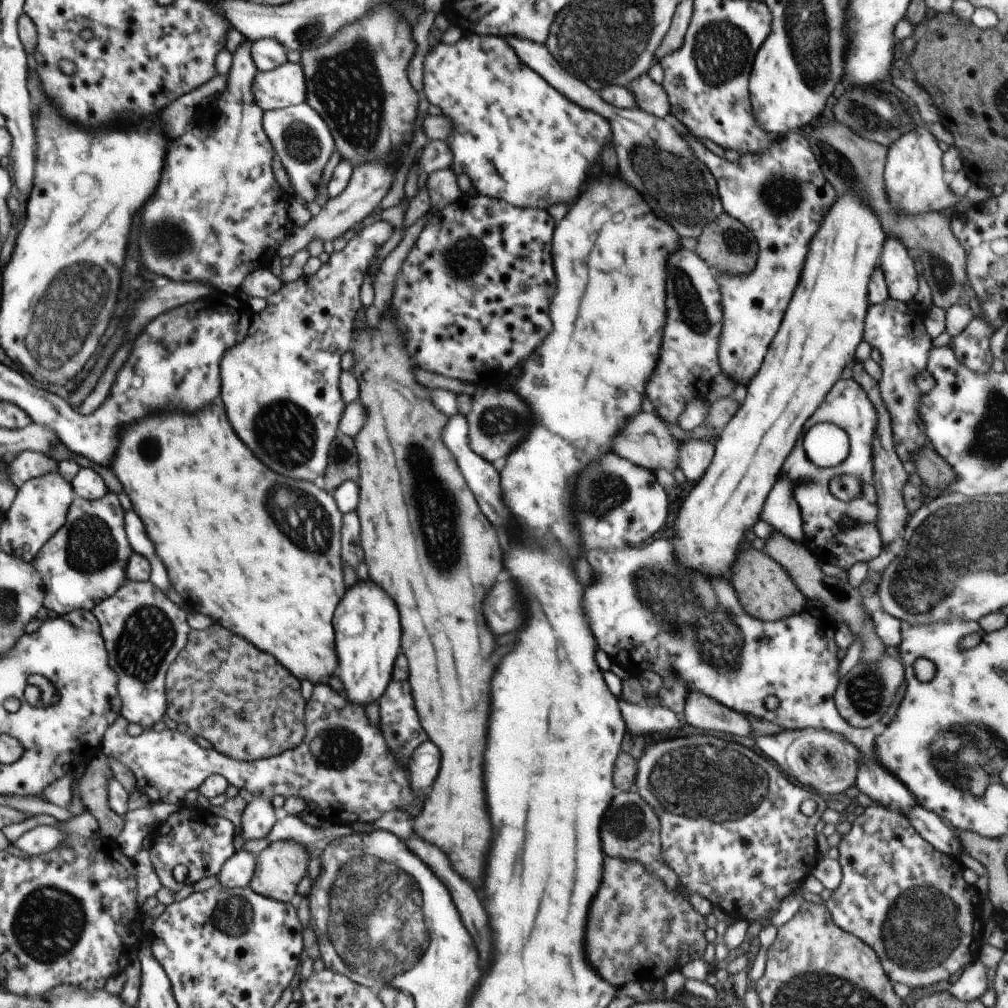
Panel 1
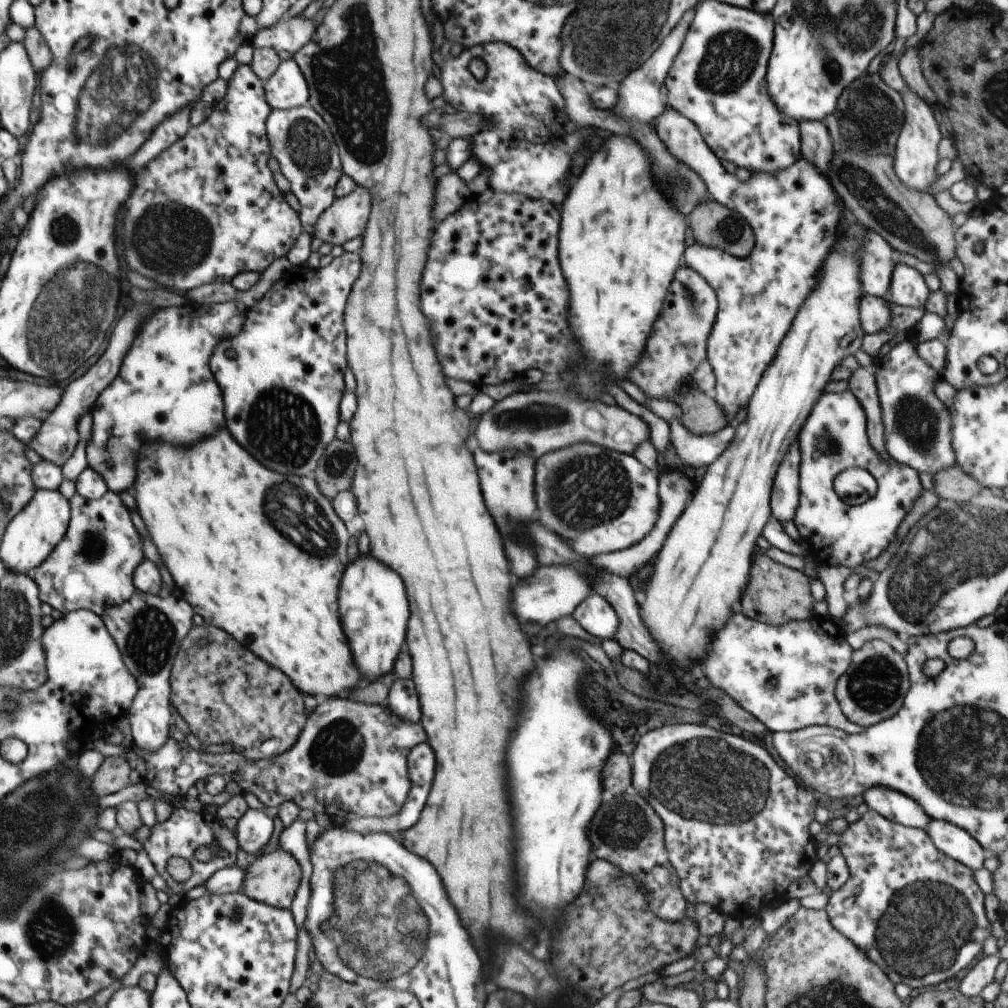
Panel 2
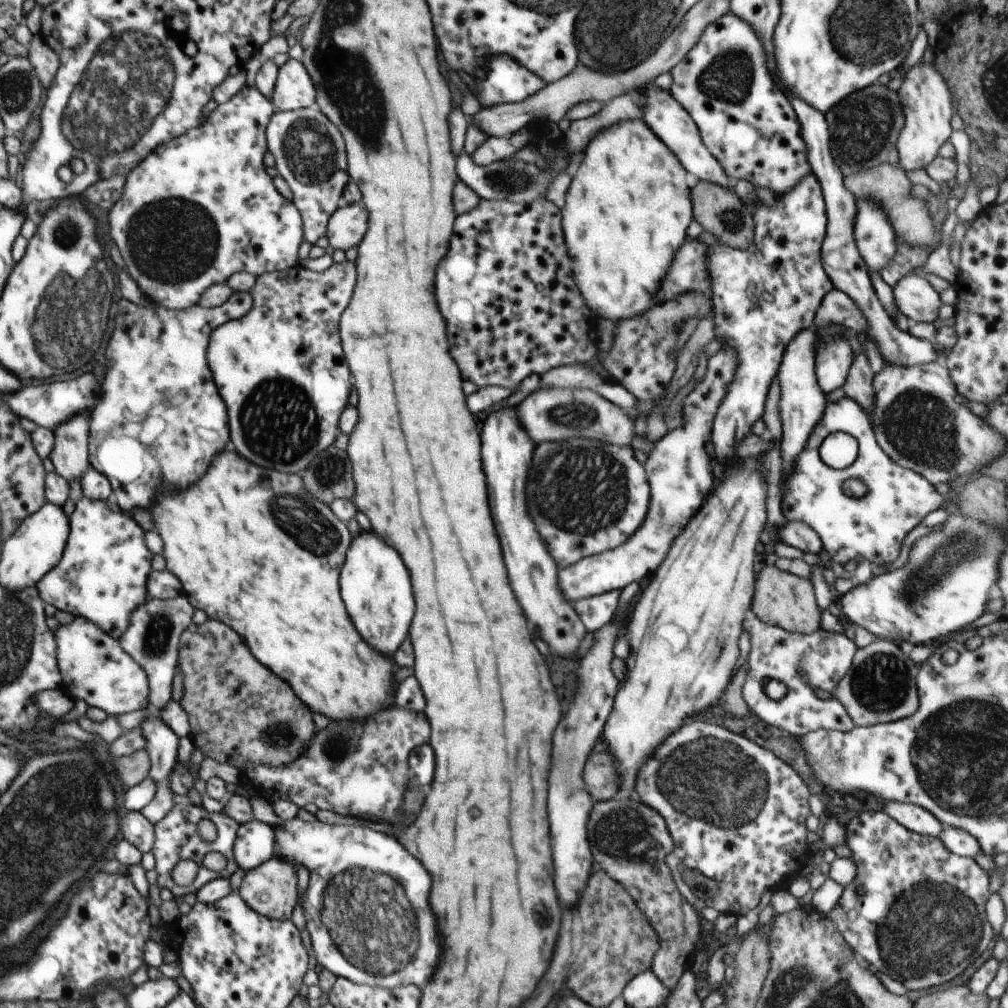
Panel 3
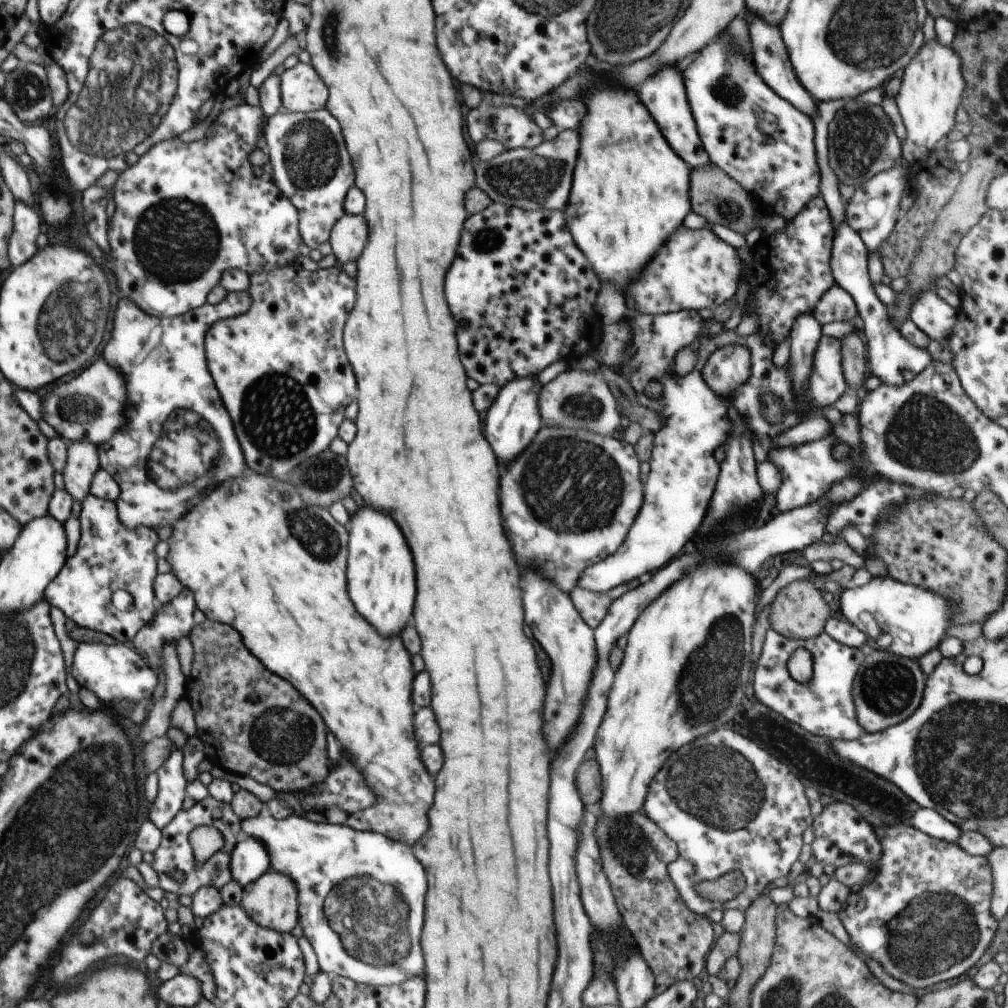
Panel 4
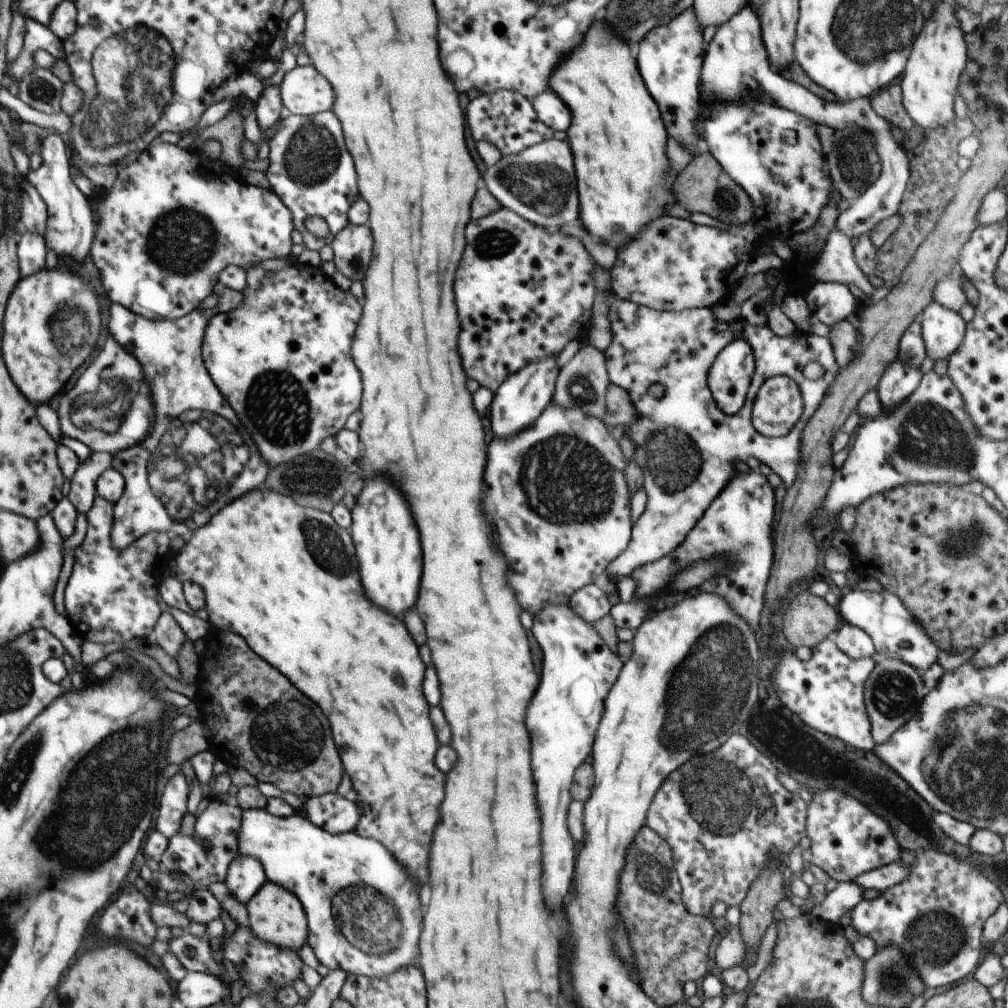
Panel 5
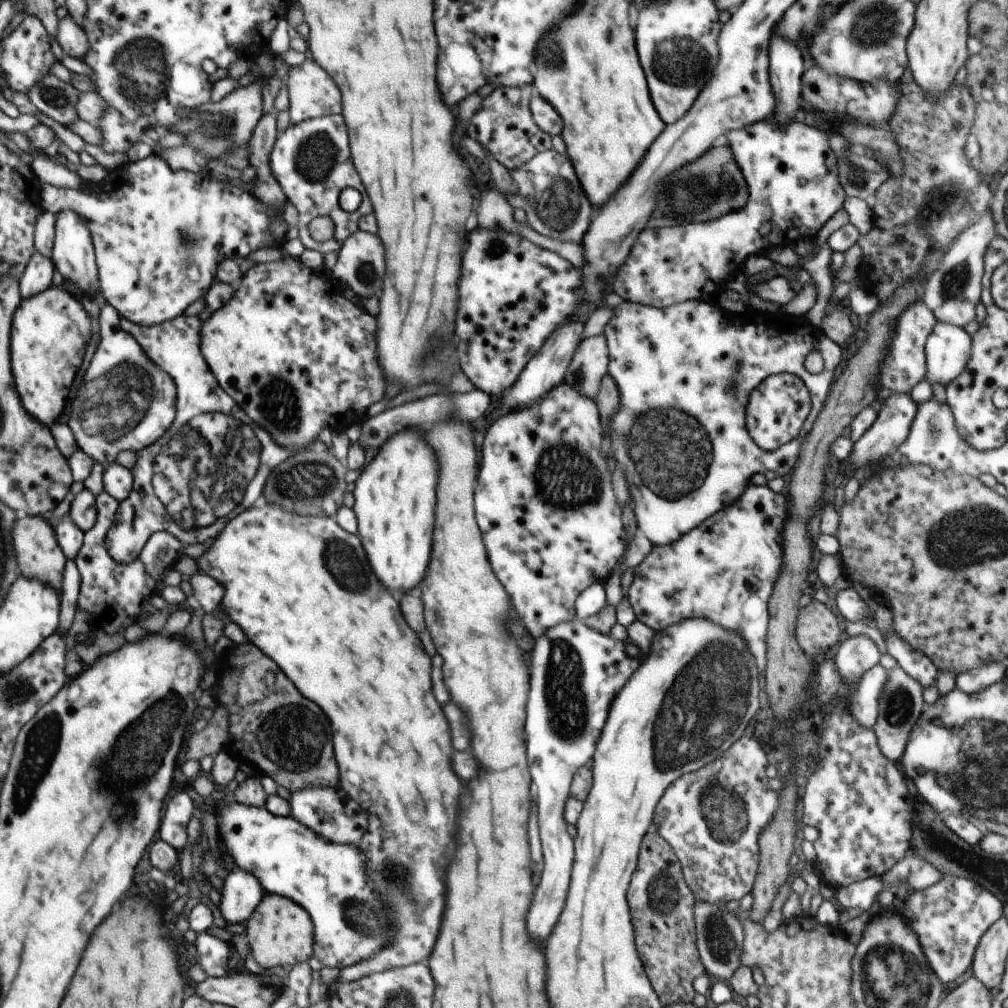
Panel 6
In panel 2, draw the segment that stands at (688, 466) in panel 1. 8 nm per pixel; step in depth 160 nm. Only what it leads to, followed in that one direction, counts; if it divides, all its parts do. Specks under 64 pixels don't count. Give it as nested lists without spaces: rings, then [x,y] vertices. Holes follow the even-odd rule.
[[[670,419],[670,440],[684,464],[702,468],[712,464],[734,440],[736,430],[729,424],[713,435],[692,434],[678,419]]]

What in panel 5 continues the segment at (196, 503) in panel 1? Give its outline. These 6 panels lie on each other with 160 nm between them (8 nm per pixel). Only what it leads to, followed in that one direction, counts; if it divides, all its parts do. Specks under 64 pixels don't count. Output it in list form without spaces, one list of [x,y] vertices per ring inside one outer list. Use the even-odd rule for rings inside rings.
[[[256,490],[256,492],[250,492],[248,496],[244,496],[240,500],[230,502],[224,510],[220,510],[210,520],[210,524],[195,530],[184,548],[176,553],[177,572],[175,577],[180,582],[194,581],[204,589],[206,610],[209,614],[209,622],[213,627],[242,636],[258,656],[261,656],[268,664],[288,677],[289,681],[292,680],[292,684],[296,684],[296,688],[300,688],[300,692],[304,692],[312,702],[316,702],[324,710],[324,714],[328,716],[328,720],[332,724],[334,742],[336,742],[336,748],[340,752],[344,770],[350,776],[354,792],[356,792],[352,798],[359,806],[360,818],[355,832],[361,837],[371,838],[383,844],[390,851],[390,854],[406,868],[408,876],[412,876],[422,886],[422,880],[418,878],[416,872],[420,866],[426,868],[426,862],[428,862],[432,834],[434,834],[434,828],[440,820],[438,808],[444,800],[444,780],[446,780],[446,776],[434,764],[434,756],[438,752],[438,740],[436,740],[434,724],[428,716],[428,702],[422,696],[422,682],[424,682],[426,666],[420,660],[418,646],[412,640],[412,636],[408,634],[406,626],[398,618],[394,618],[392,614],[384,612],[382,608],[376,608],[376,604],[372,604],[364,596],[355,544],[352,542],[350,531],[340,528],[332,520],[330,514],[324,514],[324,512],[318,512],[312,508],[302,508],[292,498],[280,496],[276,492]]]

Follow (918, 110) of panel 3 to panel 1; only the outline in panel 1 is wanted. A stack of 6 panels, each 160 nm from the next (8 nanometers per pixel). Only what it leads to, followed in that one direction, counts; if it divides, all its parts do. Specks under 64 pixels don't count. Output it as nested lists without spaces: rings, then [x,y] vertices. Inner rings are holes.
[[[929,124],[917,126],[915,129],[904,133],[897,138],[890,146],[887,152],[885,170],[883,177],[885,180],[885,189],[888,198],[891,200],[893,207],[897,210],[897,214],[903,213],[923,213],[924,211],[944,211],[946,208],[955,208],[956,204],[962,197],[957,197],[954,192],[950,191],[950,187],[944,181],[943,167],[943,150],[938,147],[938,141],[930,133]]]

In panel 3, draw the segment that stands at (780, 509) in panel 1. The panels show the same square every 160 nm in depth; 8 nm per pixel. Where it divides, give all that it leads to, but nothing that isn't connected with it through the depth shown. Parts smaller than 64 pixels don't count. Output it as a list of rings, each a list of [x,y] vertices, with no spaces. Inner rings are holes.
[[[815,327],[797,332],[795,338],[786,347],[784,356],[782,357],[782,364],[780,364],[780,372],[778,372],[778,382],[782,386],[780,416],[782,416],[781,422],[782,428],[784,428],[784,436],[782,436],[782,448],[780,450],[782,450],[782,460],[784,460],[784,476],[787,476],[791,471],[796,456],[804,448],[811,430],[823,417],[825,408],[827,407],[826,396],[818,388],[817,376],[814,376],[816,336],[817,332]]]

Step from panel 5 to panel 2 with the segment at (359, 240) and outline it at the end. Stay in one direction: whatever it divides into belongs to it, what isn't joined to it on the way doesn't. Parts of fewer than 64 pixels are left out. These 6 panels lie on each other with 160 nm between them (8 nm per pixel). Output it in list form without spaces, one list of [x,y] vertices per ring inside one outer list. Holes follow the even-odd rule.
[[[360,185],[345,197],[336,197],[316,221],[312,237],[333,245],[343,245],[364,234],[372,210],[372,197]]]

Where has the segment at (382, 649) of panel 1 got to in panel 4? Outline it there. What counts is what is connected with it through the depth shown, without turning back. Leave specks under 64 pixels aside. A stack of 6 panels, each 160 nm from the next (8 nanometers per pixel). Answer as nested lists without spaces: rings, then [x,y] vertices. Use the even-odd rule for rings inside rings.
[[[360,506],[350,520],[348,562],[348,594],[356,610],[382,634],[396,636],[414,612],[416,574],[414,558],[398,524],[372,506]]]

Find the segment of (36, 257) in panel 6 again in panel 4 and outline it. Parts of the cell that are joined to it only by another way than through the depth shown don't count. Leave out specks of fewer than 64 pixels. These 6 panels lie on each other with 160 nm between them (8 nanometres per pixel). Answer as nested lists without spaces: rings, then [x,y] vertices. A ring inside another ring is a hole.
[[[22,201],[15,202],[13,216],[15,224],[9,244],[9,259],[12,267],[19,267],[39,251],[36,240],[40,234],[40,217]]]

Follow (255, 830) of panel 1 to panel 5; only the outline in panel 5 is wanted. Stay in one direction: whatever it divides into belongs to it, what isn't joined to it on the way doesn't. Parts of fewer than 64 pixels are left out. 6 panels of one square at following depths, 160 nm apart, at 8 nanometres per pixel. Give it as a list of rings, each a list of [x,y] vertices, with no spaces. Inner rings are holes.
[[[239,854],[230,863],[224,883],[227,884],[232,896],[246,906],[247,902],[266,881],[266,875],[260,861],[254,857],[245,857]]]

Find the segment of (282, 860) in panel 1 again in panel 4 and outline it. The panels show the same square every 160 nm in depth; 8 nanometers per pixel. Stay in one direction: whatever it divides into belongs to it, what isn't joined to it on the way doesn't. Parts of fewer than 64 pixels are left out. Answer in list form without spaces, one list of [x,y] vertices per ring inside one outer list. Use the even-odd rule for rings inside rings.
[[[268,869],[258,880],[243,888],[241,907],[253,921],[262,928],[272,929],[279,933],[291,933],[299,922],[299,902],[297,888],[293,880],[286,875]]]

